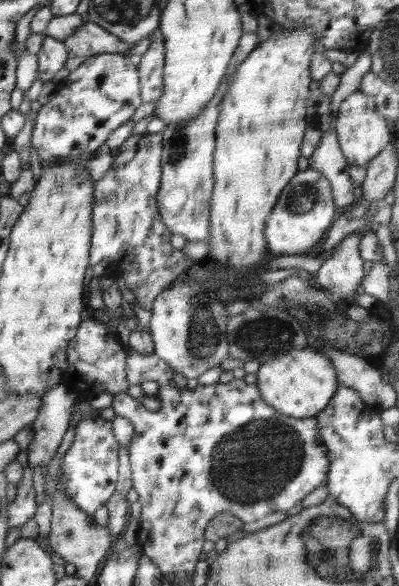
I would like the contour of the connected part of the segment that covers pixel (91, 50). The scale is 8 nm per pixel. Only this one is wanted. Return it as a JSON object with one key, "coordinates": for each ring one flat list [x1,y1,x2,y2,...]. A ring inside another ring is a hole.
{"coordinates":[[90,20,79,26,67,40,64,40,64,45,69,53,65,68,70,71,81,66,89,57,97,56,101,52,121,53,133,59,130,56,131,48,134,47,133,43,119,39]]}

